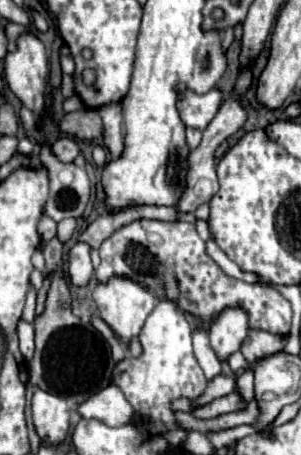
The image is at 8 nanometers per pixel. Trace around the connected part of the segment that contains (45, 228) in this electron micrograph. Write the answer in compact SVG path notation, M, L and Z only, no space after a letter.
M42 216L38 230L40 230L42 240L50 240L50 238L54 238L54 236L56 236L56 222L54 222L54 220L50 220L48 216Z

